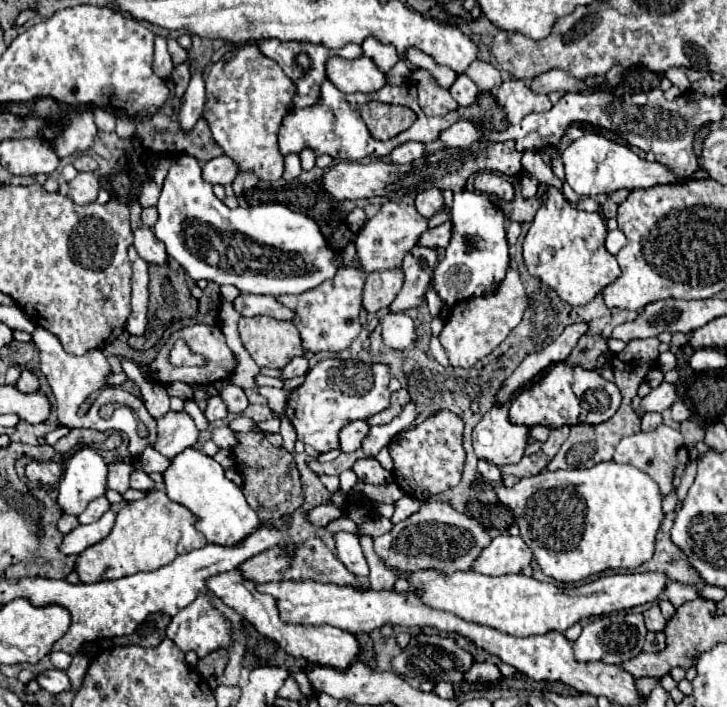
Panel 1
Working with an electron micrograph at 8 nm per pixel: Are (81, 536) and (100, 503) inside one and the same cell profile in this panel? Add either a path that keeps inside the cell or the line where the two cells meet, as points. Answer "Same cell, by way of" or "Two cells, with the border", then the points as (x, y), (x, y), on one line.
Two cells, with the border (80, 525), (96, 522), (97, 520), (99, 520), (99, 518), (101, 518), (101, 516), (103, 516), (103, 514), (105, 514), (107, 510), (110, 510)

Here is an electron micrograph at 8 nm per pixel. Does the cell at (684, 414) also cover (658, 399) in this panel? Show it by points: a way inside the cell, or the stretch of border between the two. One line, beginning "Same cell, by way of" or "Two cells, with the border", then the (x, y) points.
Two cells, with the border (670, 409), (671, 406), (673, 406), (673, 404), (682, 397)

